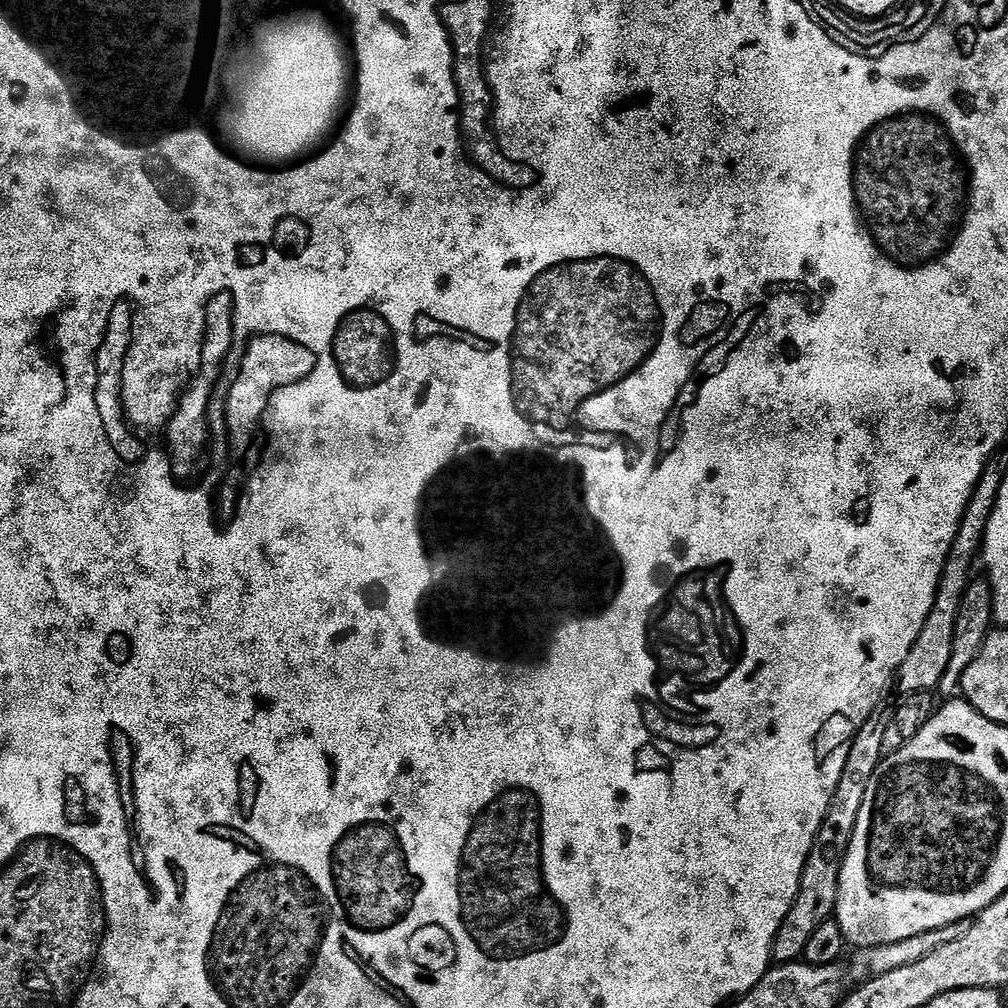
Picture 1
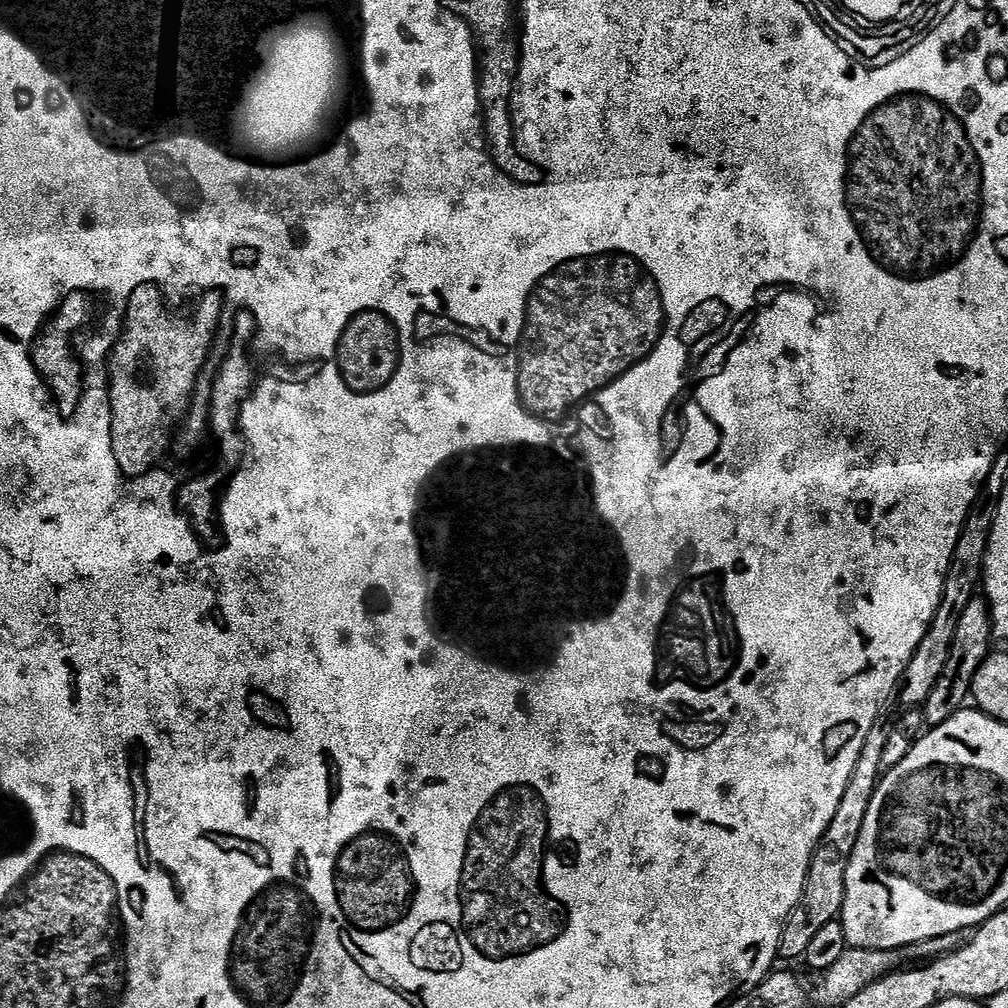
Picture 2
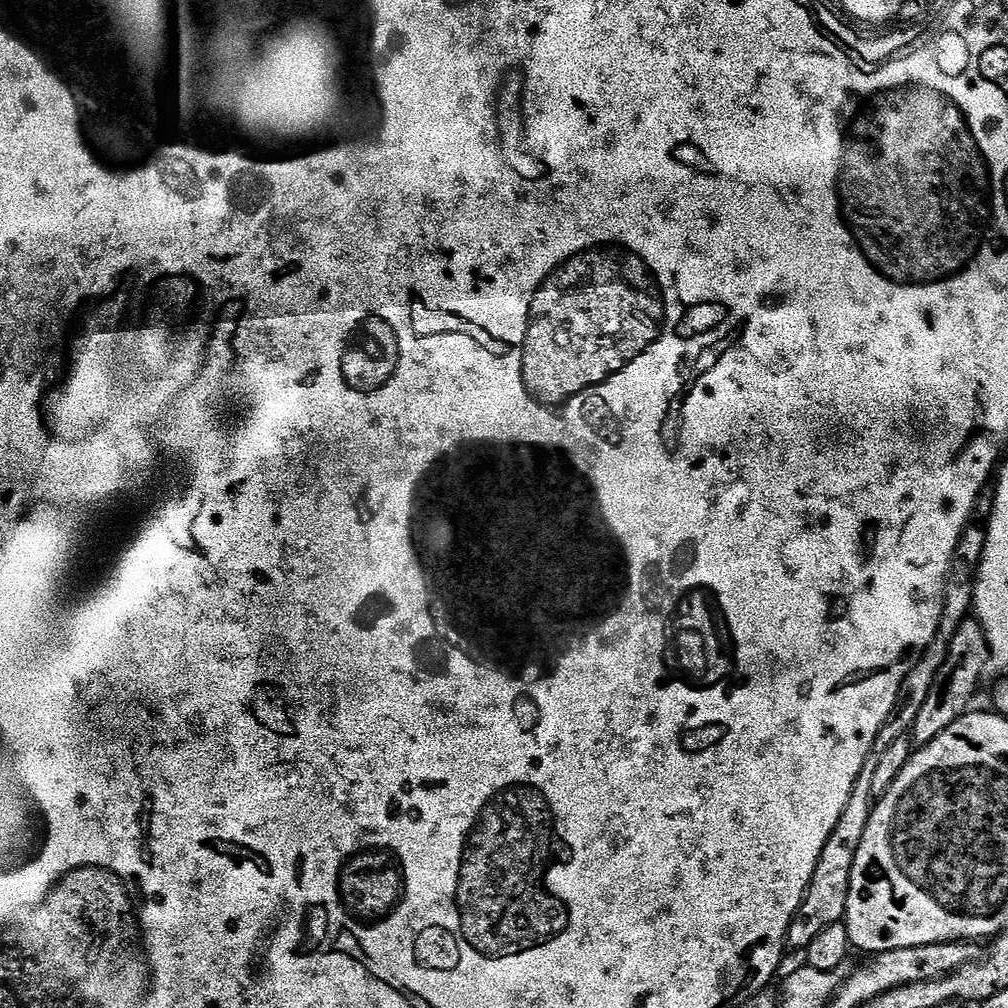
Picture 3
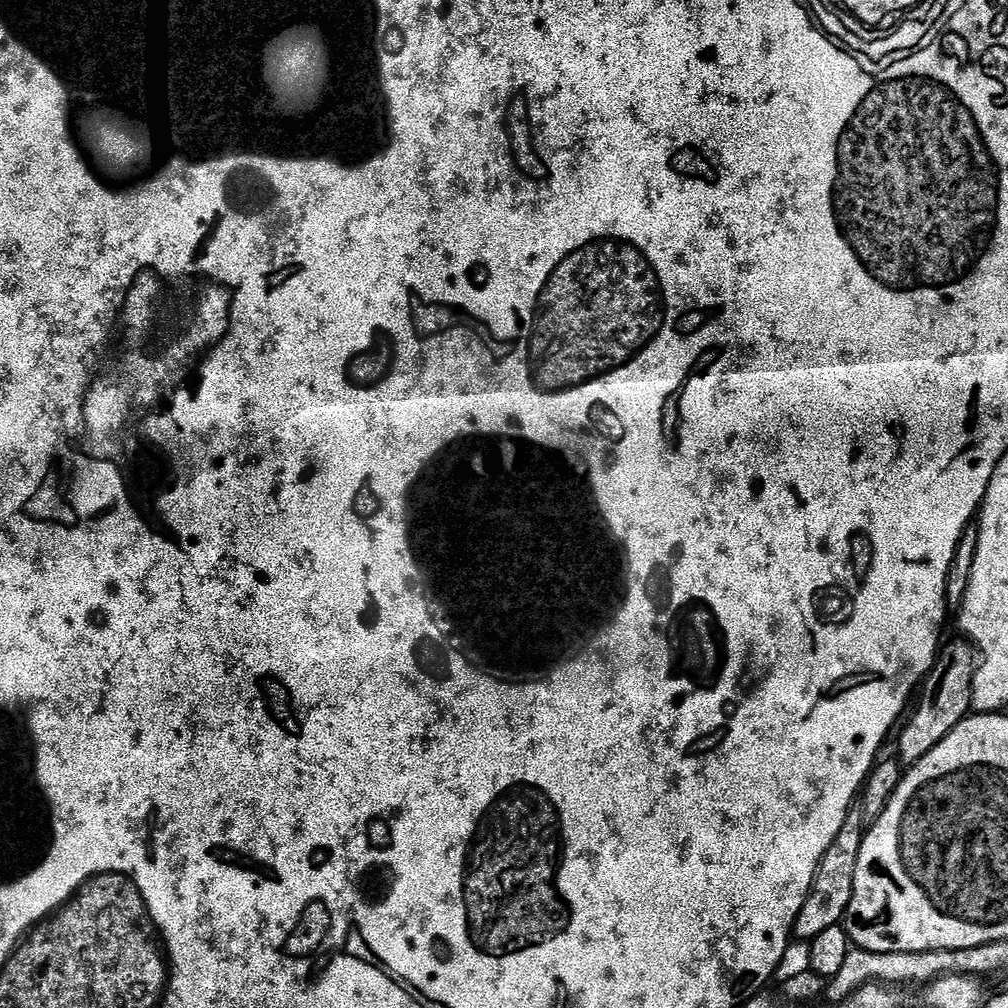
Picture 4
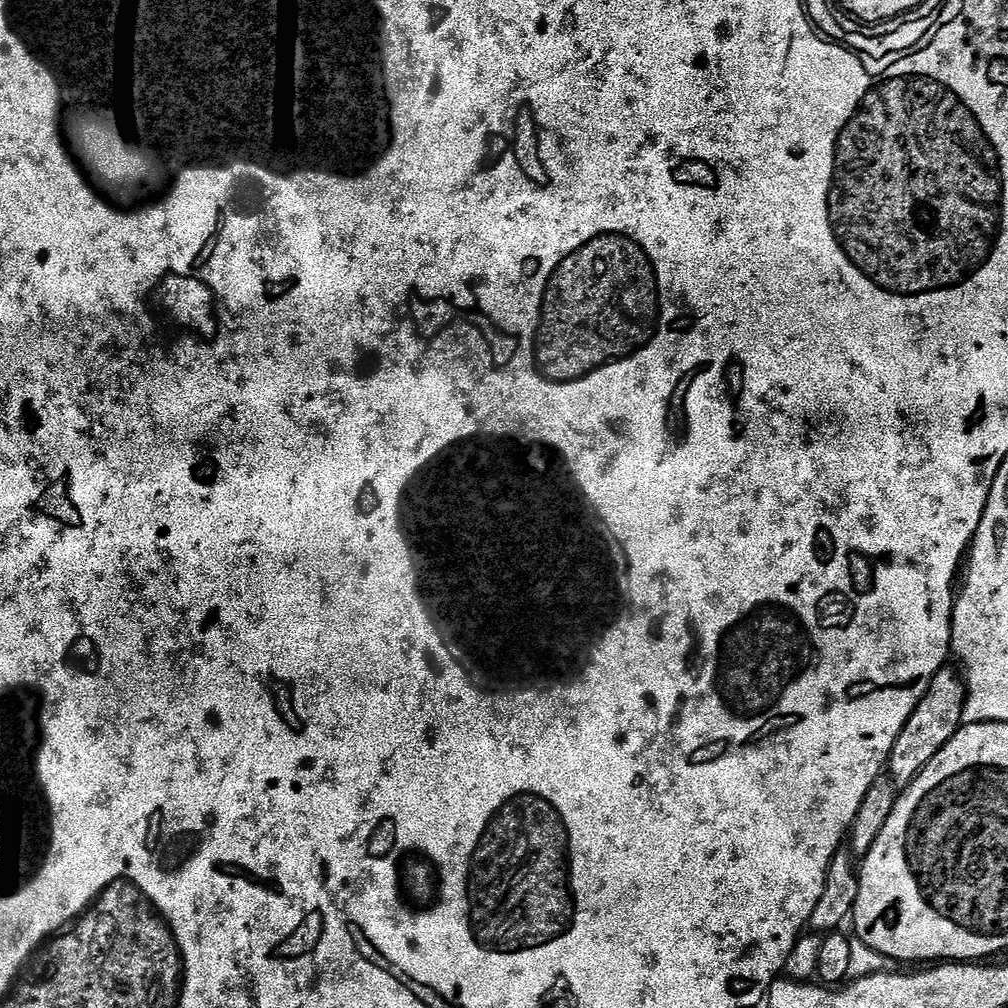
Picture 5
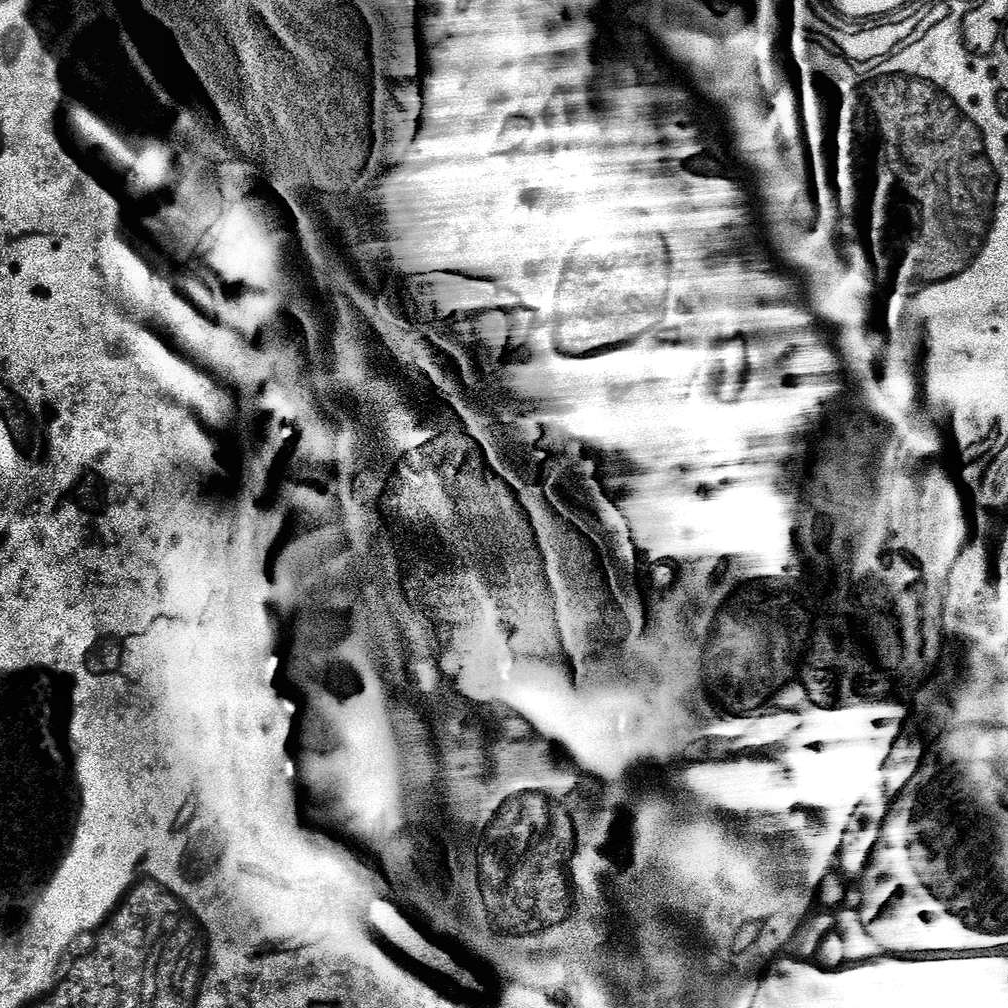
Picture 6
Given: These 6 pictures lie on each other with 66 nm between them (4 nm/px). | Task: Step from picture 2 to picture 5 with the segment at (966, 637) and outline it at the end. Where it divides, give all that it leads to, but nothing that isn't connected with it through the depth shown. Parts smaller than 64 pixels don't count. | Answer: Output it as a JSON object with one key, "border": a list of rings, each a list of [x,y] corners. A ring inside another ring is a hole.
{"border":[[[946,666],[938,670],[938,674],[934,674],[927,694],[922,698],[922,702],[918,702],[906,726],[898,734],[886,765],[887,775],[893,784],[897,786],[911,784],[912,779],[934,758],[934,754],[938,754],[938,750],[942,750],[942,746],[946,746],[946,742],[950,742],[950,738],[954,738],[954,734],[964,724],[968,685],[965,677],[957,672],[952,666]]]}

